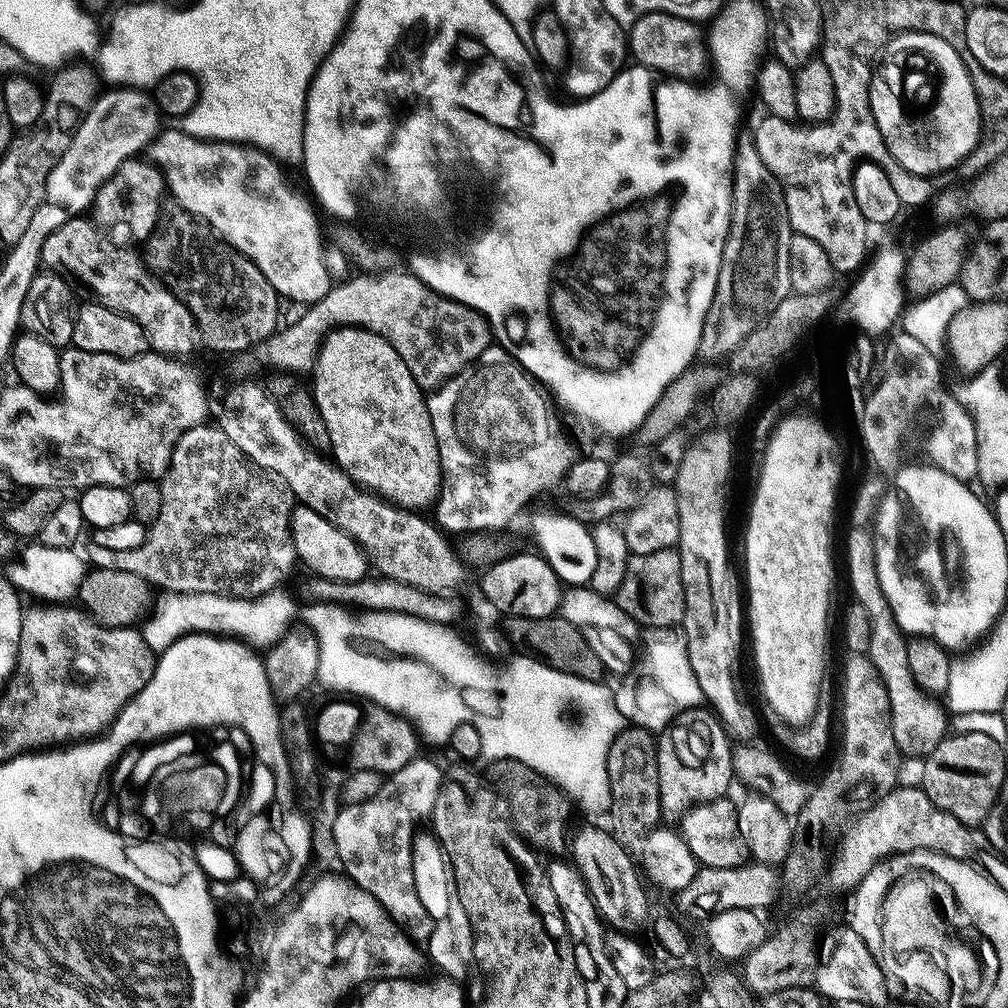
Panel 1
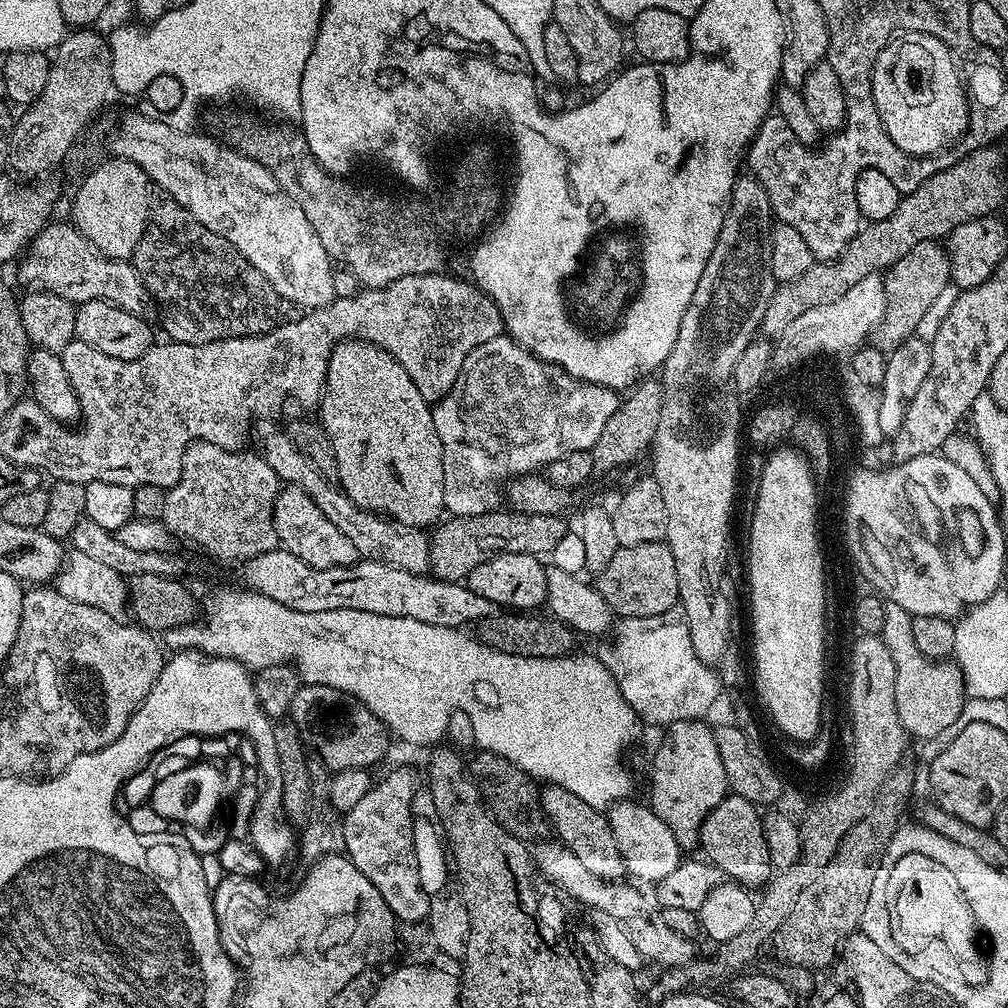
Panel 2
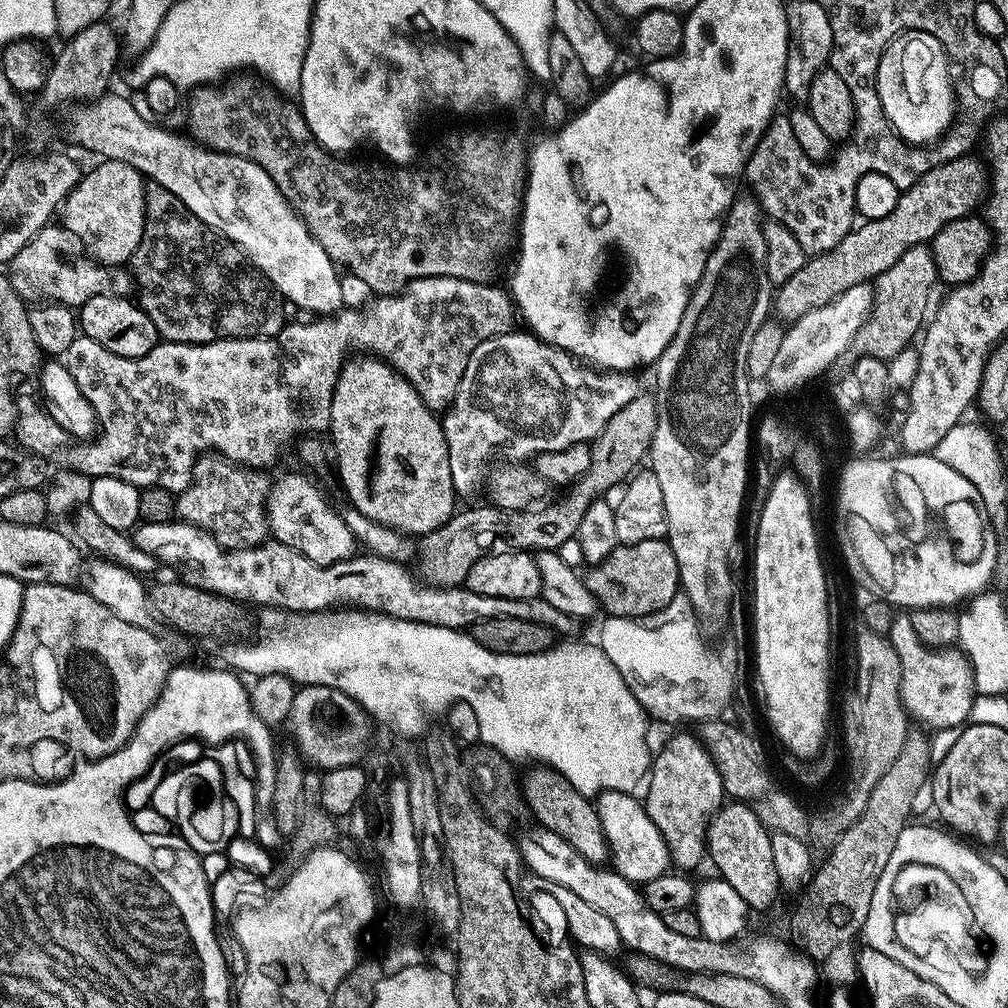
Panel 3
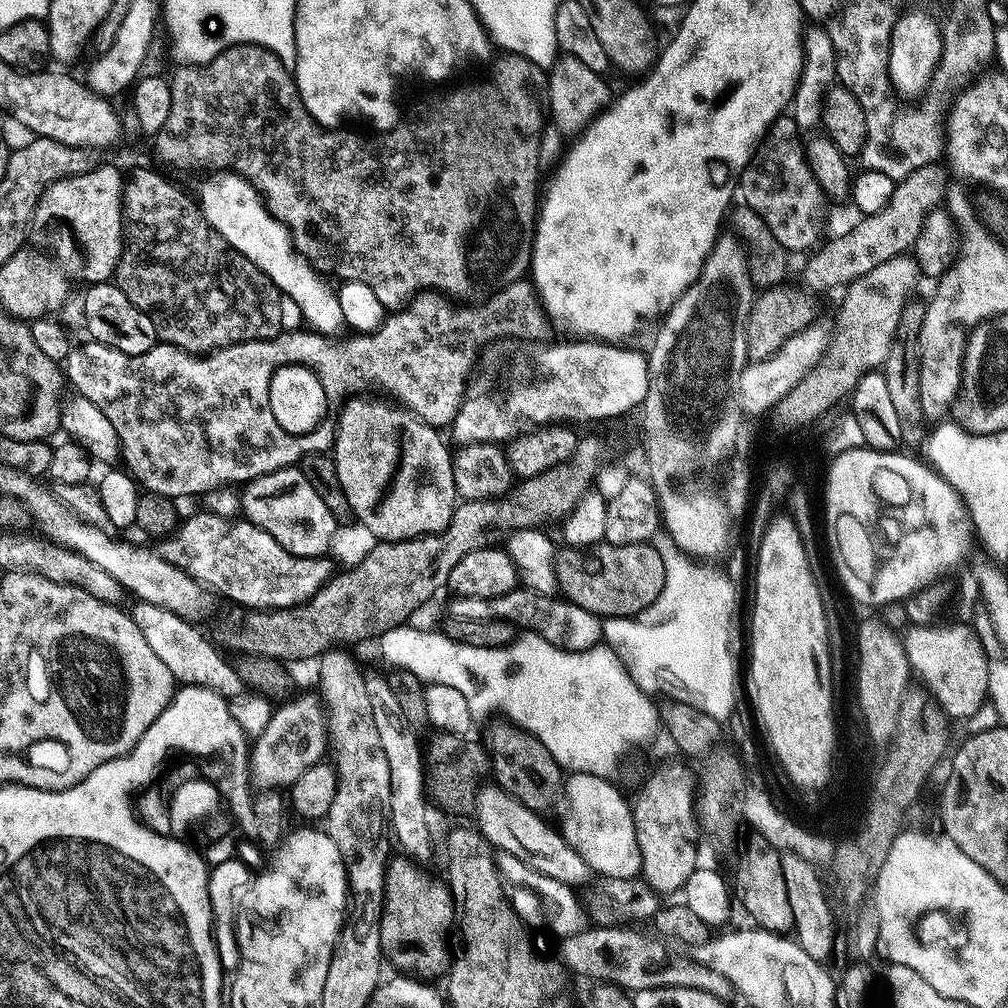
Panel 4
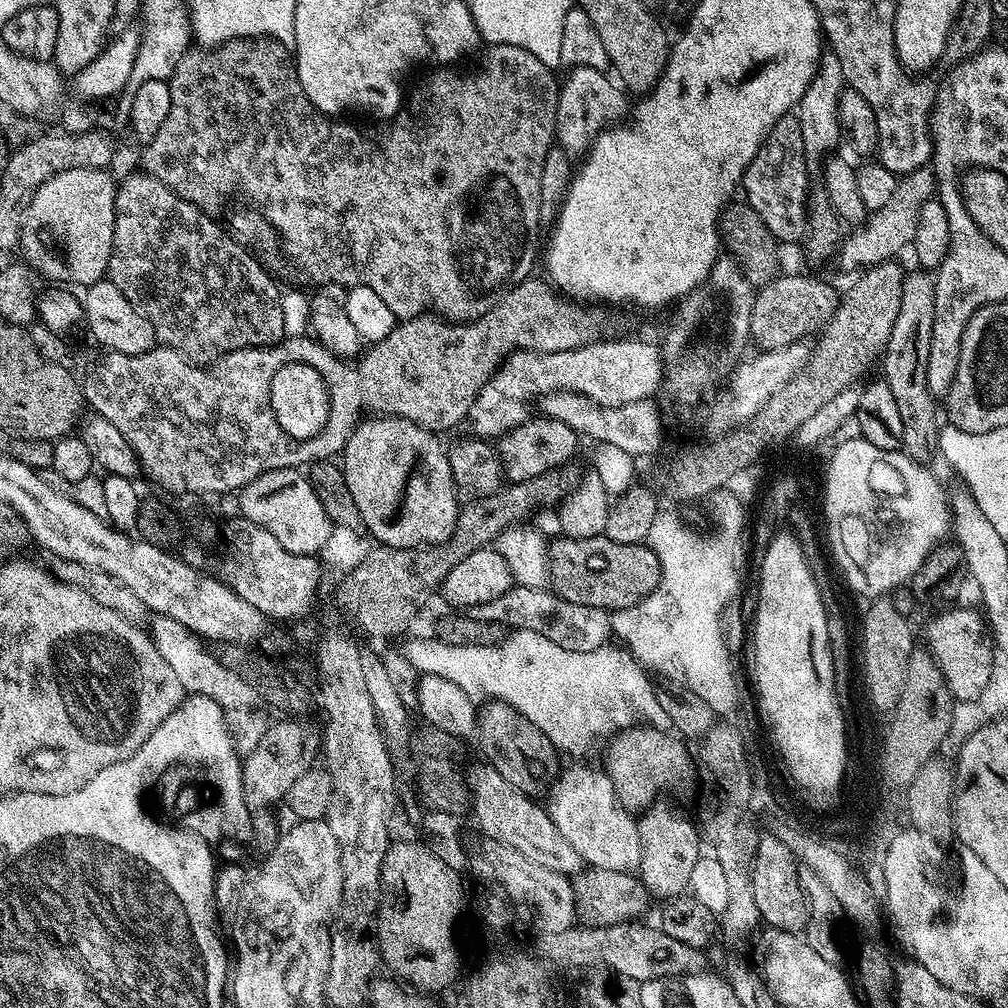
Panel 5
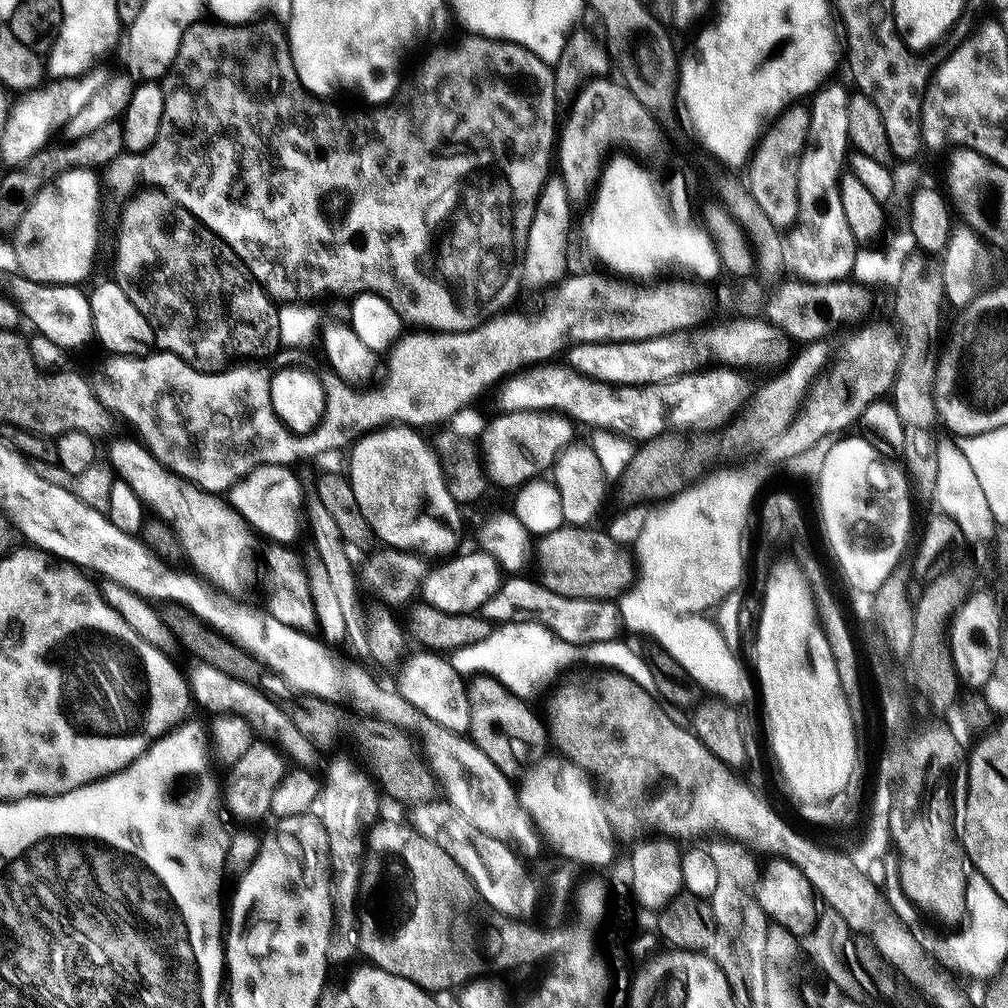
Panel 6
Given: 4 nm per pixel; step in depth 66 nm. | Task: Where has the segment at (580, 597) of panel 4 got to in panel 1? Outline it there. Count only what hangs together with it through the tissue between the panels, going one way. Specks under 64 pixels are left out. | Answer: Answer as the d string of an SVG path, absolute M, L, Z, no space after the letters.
M662 548L645 556L632 554L629 555L627 564L622 582L614 593L617 606L645 629L675 629L684 619L684 591L679 551L676 548Z

